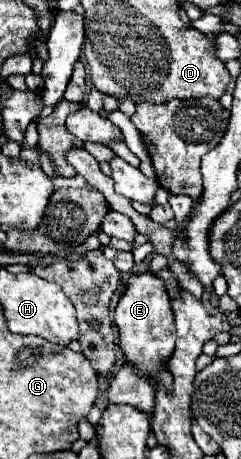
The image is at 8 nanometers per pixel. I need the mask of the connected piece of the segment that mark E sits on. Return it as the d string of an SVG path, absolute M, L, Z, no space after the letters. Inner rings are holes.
M153 272L131 274L125 286L123 296L115 308L115 324L119 328L119 346L127 358L137 366L135 370L141 374L151 374L153 382L163 382L165 388L173 386L173 378L165 372L165 362L175 348L175 326L173 326L173 310L167 294L165 282Z

